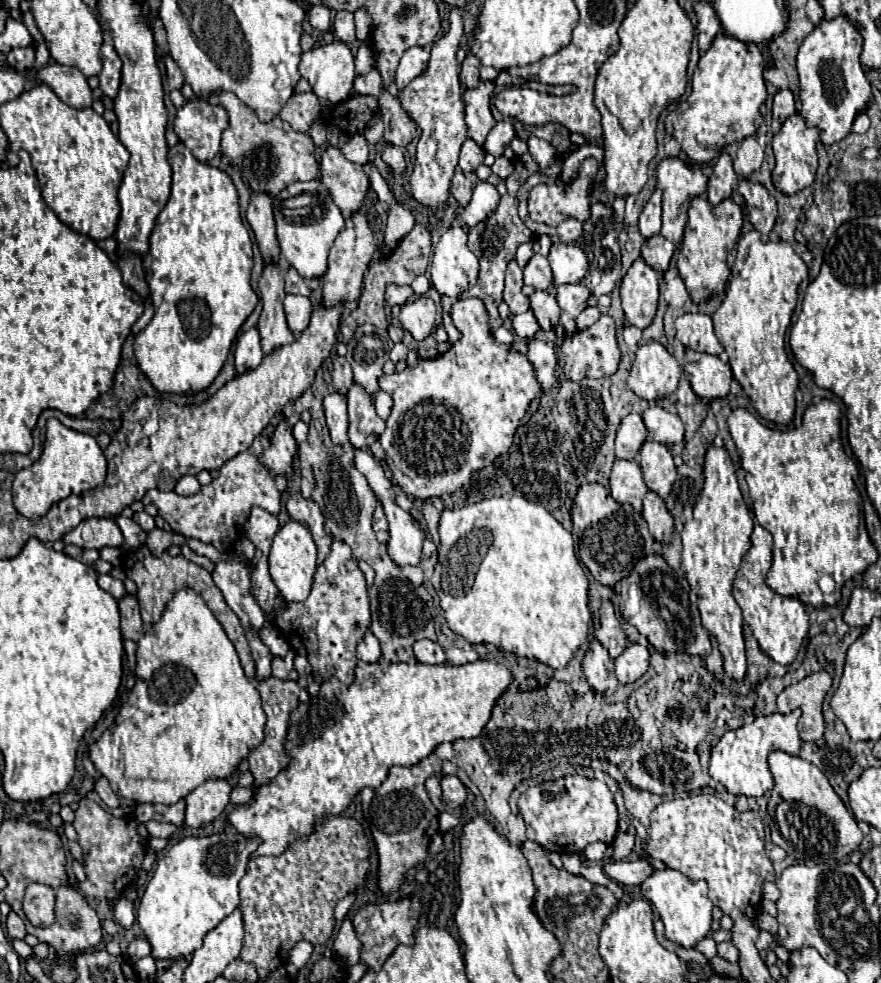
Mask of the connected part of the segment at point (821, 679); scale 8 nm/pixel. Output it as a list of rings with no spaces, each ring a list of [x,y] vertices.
[[[820,670],[806,676],[798,684],[788,686],[778,696],[778,710],[782,714],[790,714],[794,708],[802,710],[798,730],[804,742],[816,742],[824,734],[822,702],[830,688],[832,688],[832,676],[826,670]]]

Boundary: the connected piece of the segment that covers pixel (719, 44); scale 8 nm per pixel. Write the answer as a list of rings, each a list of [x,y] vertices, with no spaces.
[[[718,34],[706,54],[700,56],[700,62],[692,76],[692,92],[686,100],[680,100],[672,106],[666,116],[666,130],[678,140],[682,150],[694,162],[714,160],[726,146],[740,142],[748,136],[756,136],[756,118],[760,116],[760,104],[766,100],[764,86],[764,58],[756,44],[744,44],[726,34]]]

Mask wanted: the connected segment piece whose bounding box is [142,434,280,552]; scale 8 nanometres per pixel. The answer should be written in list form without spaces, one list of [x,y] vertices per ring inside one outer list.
[[[260,434],[254,438],[248,450],[236,454],[232,460],[228,460],[220,468],[220,476],[212,480],[212,484],[202,486],[202,490],[194,496],[178,496],[176,492],[162,492],[162,490],[148,490],[142,498],[144,504],[154,504],[158,508],[158,514],[170,524],[174,532],[180,532],[188,538],[198,538],[202,542],[212,544],[214,548],[222,552],[234,550],[236,540],[240,538],[240,532],[250,516],[250,508],[258,506],[264,508],[270,514],[280,512],[280,492],[274,484],[272,474],[262,468],[256,460],[262,454],[264,448],[268,448],[270,440],[268,436]]]

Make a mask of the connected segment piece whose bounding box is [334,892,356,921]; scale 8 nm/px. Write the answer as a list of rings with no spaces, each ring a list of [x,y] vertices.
[[[356,892],[351,893],[336,904],[336,907],[334,909],[334,916],[337,921],[342,921],[346,917],[355,901],[355,897]]]

